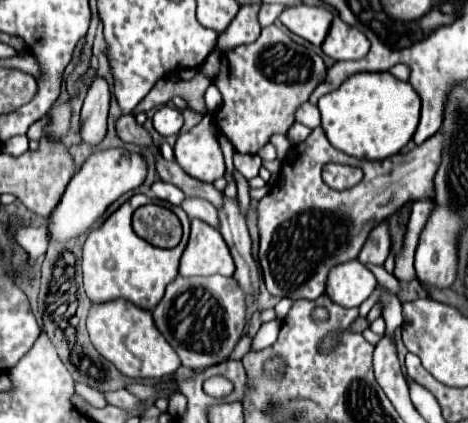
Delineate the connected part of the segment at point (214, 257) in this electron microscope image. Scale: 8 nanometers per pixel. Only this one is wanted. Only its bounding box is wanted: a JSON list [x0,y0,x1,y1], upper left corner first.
[180,220,236,278]

